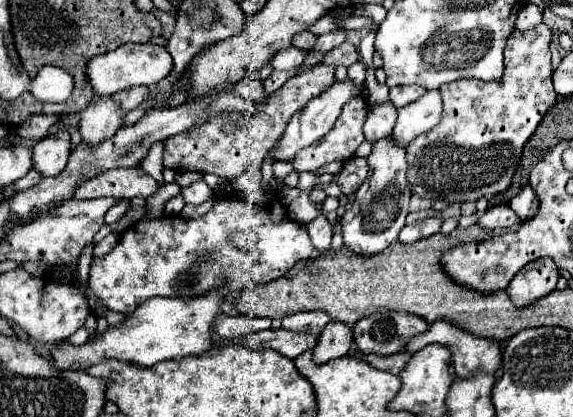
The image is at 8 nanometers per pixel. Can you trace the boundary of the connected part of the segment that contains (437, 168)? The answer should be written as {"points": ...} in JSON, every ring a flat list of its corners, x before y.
{"points":[[539,24,525,32,513,30,505,46,505,72,501,80,483,82,475,78,465,78,465,80,449,82,439,88,443,96,441,122,433,130,417,136,407,146,407,160,409,160,407,180,415,196,463,202,463,200,477,200,481,196,491,198,509,188,511,178,519,166,519,158,525,142,539,126,545,112,557,100,557,92,553,90,553,82,551,82,549,42,551,42,551,30,545,24]]}

